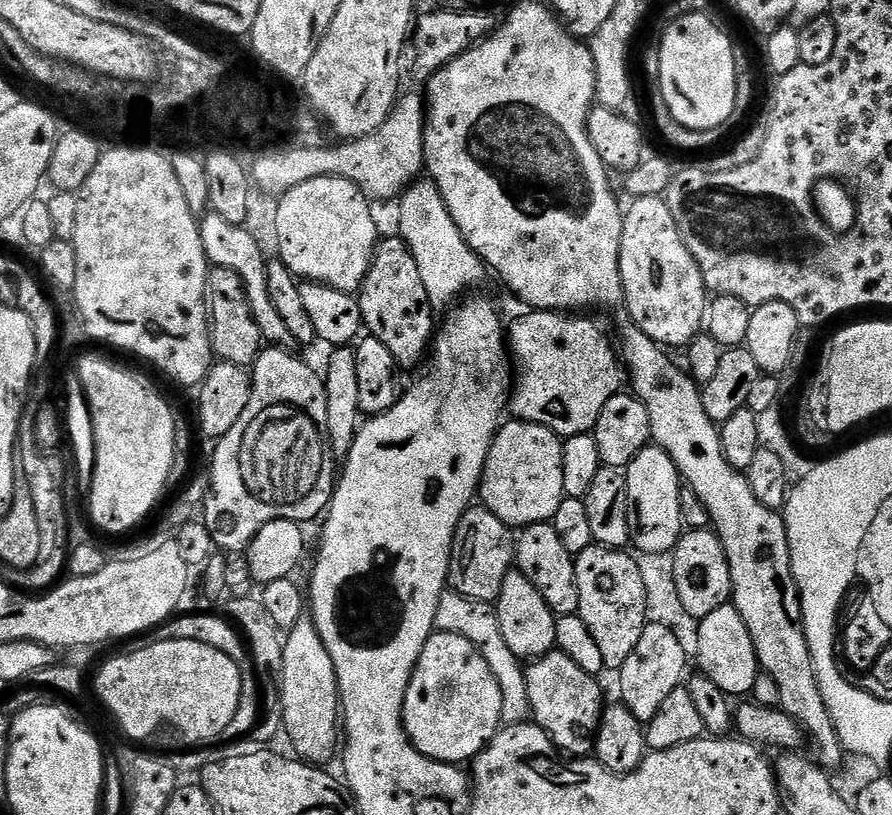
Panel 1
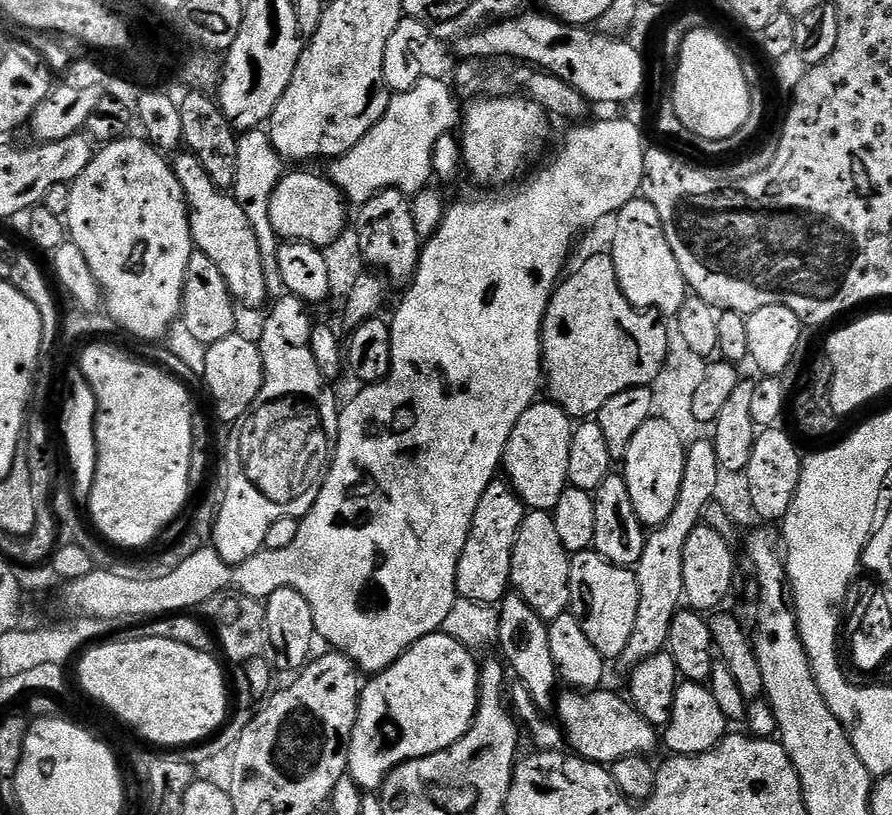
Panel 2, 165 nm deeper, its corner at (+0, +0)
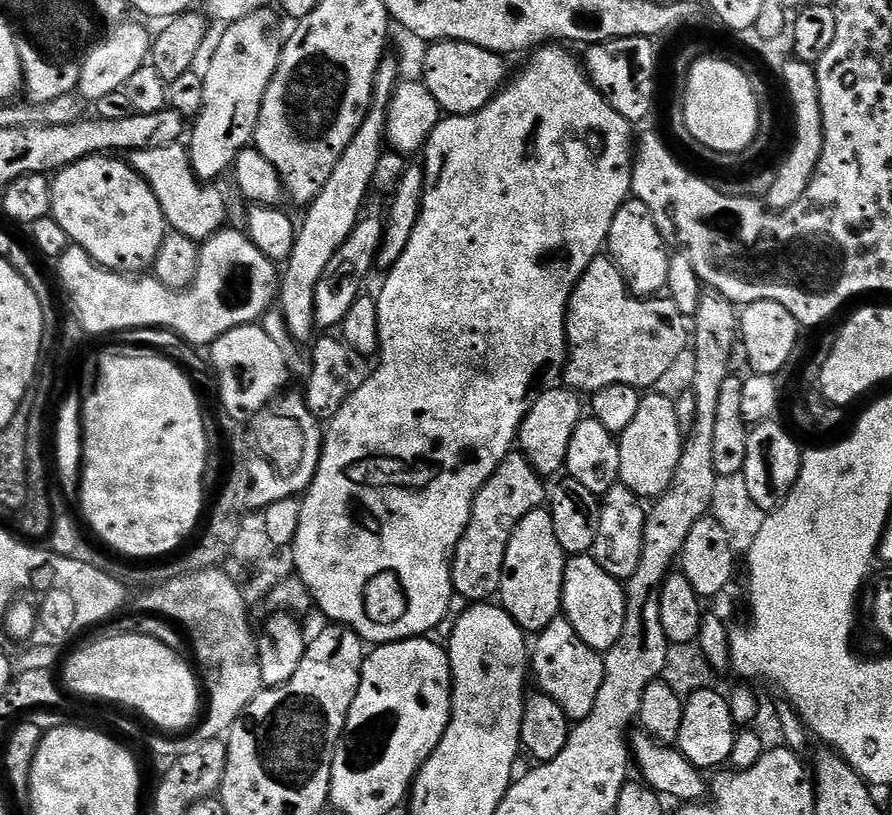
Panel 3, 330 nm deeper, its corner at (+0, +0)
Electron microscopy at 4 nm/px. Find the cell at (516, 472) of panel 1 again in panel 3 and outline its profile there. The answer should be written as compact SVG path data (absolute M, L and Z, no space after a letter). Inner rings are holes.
M567 386L543 392L541 391L533 399L532 407L524 415L524 420L520 424L518 448L528 457L541 477L549 478L548 476L554 475L559 468L561 471L567 465L570 438L574 438L574 430L580 425L585 415L586 404L585 401L584 404L580 401L582 399L580 392Z

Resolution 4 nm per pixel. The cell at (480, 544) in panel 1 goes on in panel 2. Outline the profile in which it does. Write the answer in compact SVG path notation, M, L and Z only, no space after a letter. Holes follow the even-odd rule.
M497 478L490 486L486 486L486 494L482 494L478 510L474 510L474 522L470 526L466 546L458 558L456 590L460 598L496 606L509 595L514 542L518 538L518 530L525 515L524 504L511 484Z

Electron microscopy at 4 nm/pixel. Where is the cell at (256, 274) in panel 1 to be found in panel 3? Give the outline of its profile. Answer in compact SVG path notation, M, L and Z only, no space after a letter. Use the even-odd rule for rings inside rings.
M183 143L129 152L126 163L148 183L150 190L154 190L154 198L158 198L158 206L162 206L162 214L168 220L171 231L203 242L229 223L228 204L223 194L216 189L215 183L205 182L196 175L188 149Z

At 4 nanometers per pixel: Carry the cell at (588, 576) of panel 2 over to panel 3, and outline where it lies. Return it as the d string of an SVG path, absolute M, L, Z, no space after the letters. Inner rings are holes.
M595 555L571 557L564 579L562 616L571 622L586 646L601 654L609 652L618 642L618 638L622 638L622 630L626 626L628 594L625 585L618 578L606 574Z

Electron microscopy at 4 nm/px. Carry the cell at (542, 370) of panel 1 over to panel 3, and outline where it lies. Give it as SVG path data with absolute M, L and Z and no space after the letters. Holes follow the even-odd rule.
M604 254L596 256L577 282L568 303L568 359L563 379L568 379L565 380L567 387L582 394L594 394L615 384L641 390L655 389L652 387L675 366L684 347L687 344L689 347L690 328L684 324L687 324L686 318L671 298L637 298L630 291L615 260Z

